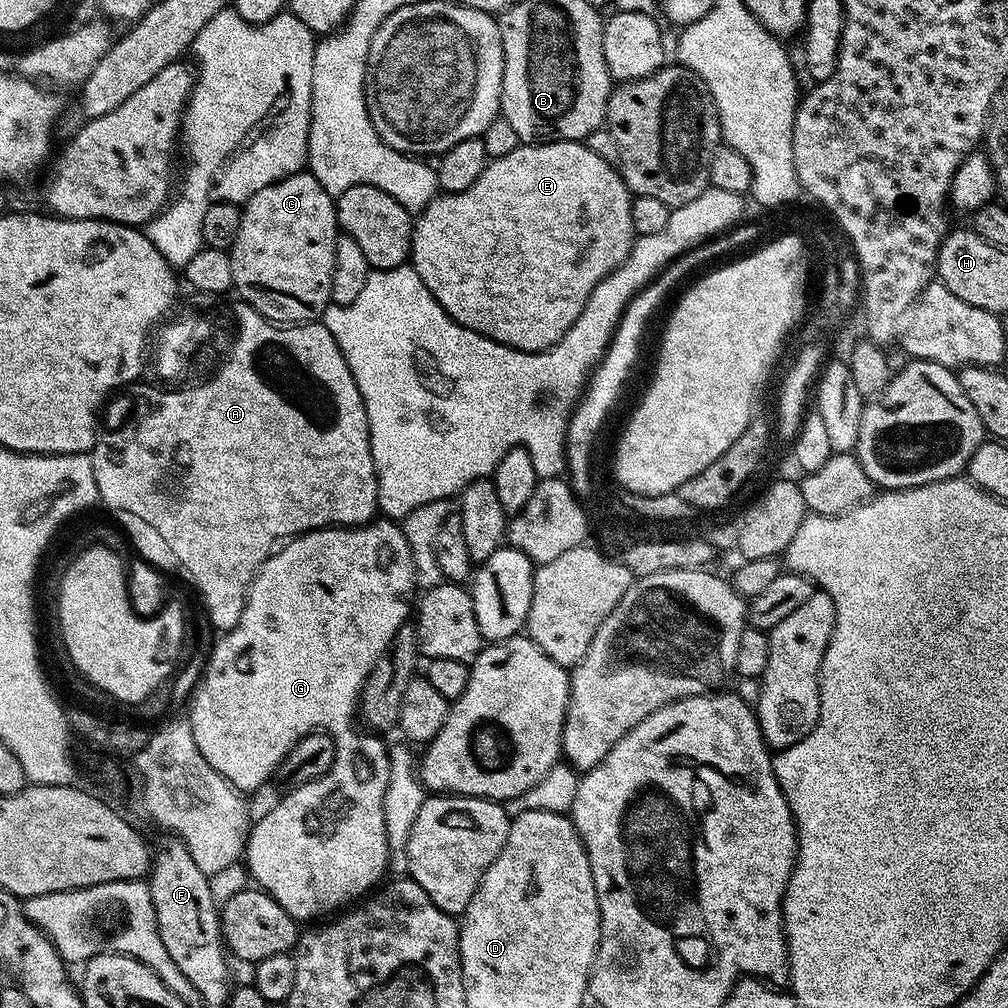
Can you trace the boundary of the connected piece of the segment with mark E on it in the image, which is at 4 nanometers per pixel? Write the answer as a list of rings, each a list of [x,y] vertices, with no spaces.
[[[553,140],[551,144],[525,144],[502,158],[488,160],[477,180],[466,190],[438,194],[421,210],[412,225],[410,263],[418,278],[426,282],[426,290],[434,294],[442,310],[446,310],[446,314],[466,330],[474,330],[496,344],[505,344],[523,352],[545,352],[564,337],[570,326],[574,326],[598,282],[609,276],[630,254],[634,239],[630,222],[631,205],[632,196],[619,171],[613,165],[602,162],[602,158],[598,158],[598,154],[594,154],[587,143]]]

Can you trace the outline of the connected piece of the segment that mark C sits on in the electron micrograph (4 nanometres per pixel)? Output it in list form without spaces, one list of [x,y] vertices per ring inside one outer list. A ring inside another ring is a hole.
[[[298,171],[266,186],[266,190],[258,190],[258,194],[251,196],[242,206],[242,226],[238,226],[238,238],[234,238],[234,246],[230,250],[233,289],[237,293],[240,291],[239,299],[243,303],[275,323],[287,326],[319,321],[332,303],[330,282],[337,235],[334,197],[326,194],[310,172]]]

